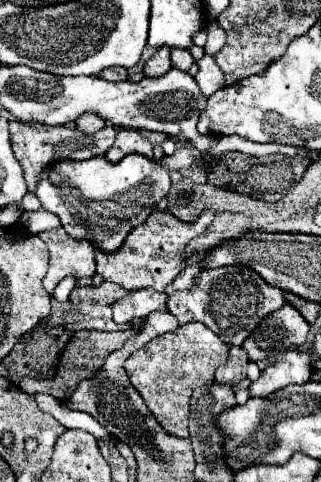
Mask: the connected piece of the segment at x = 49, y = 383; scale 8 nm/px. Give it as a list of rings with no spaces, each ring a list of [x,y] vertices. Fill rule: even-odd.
[[[75,331],[71,341],[65,345],[65,351],[61,355],[61,361],[59,361],[59,367],[57,367],[57,373],[53,379],[33,379],[33,377],[25,377],[19,387],[25,391],[25,393],[49,393],[53,397],[57,397],[59,401],[67,401],[75,387],[83,381],[83,379],[89,379],[95,375],[97,369],[101,369],[105,357],[115,351],[115,349],[121,349],[123,343],[131,337],[133,331],[117,331],[117,333],[105,333],[105,331]]]

